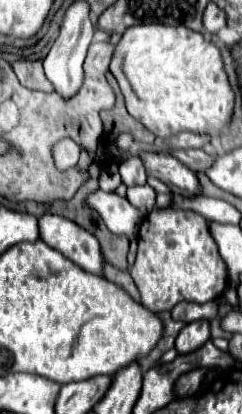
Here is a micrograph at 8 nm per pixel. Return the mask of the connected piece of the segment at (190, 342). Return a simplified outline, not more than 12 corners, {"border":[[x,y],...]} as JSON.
{"border":[[210,321],[186,323],[176,339],[180,355],[210,339]]}

